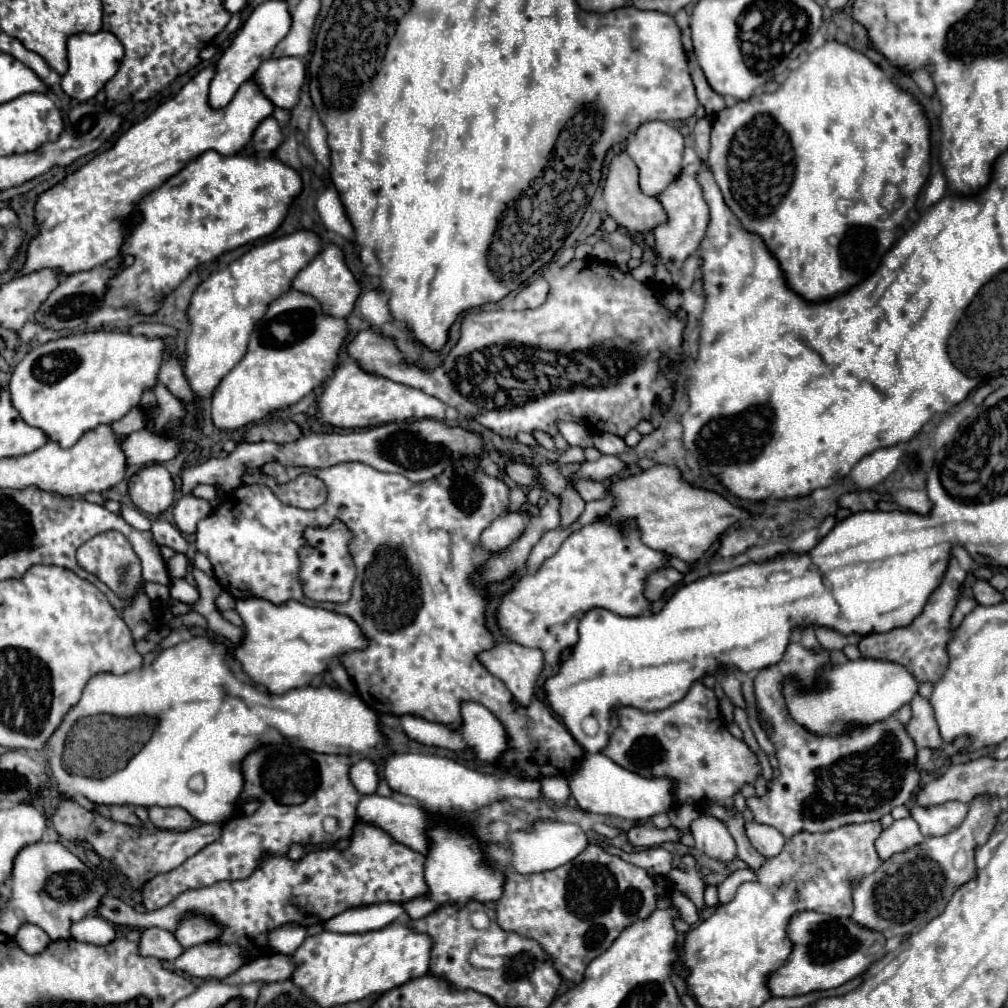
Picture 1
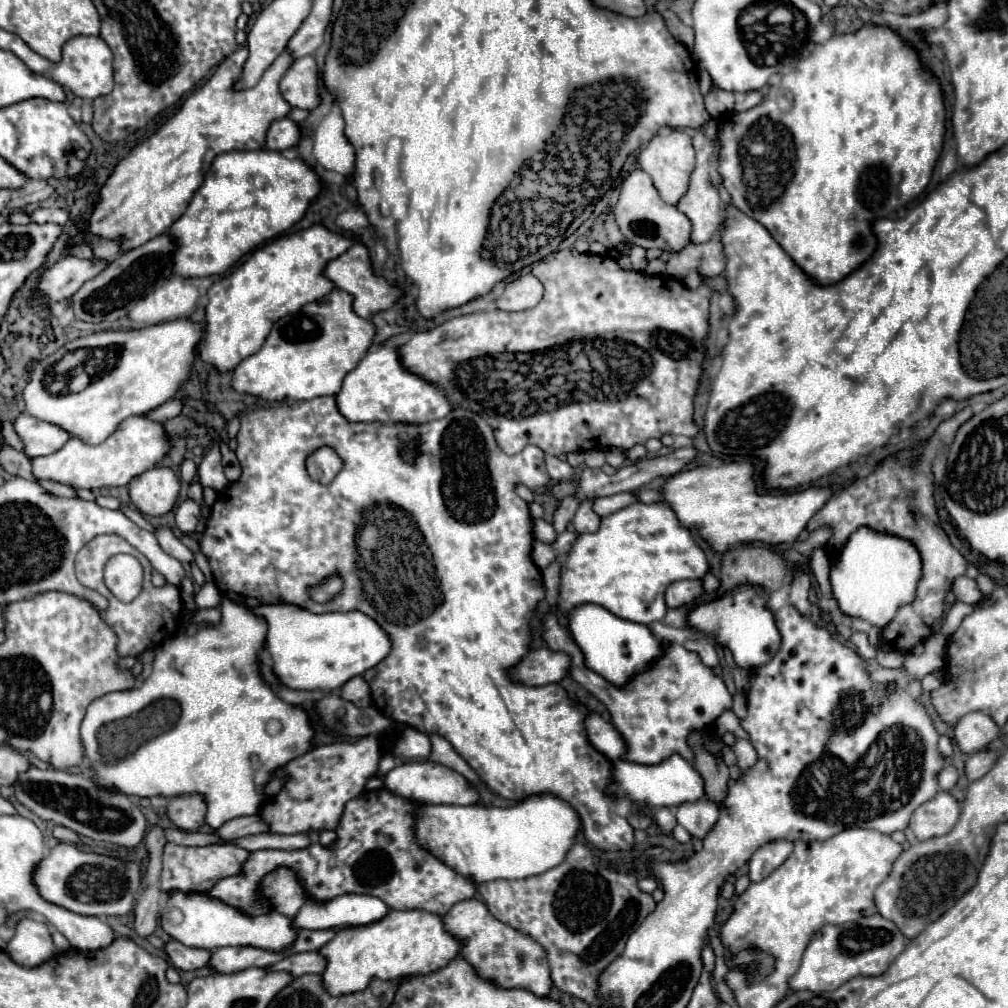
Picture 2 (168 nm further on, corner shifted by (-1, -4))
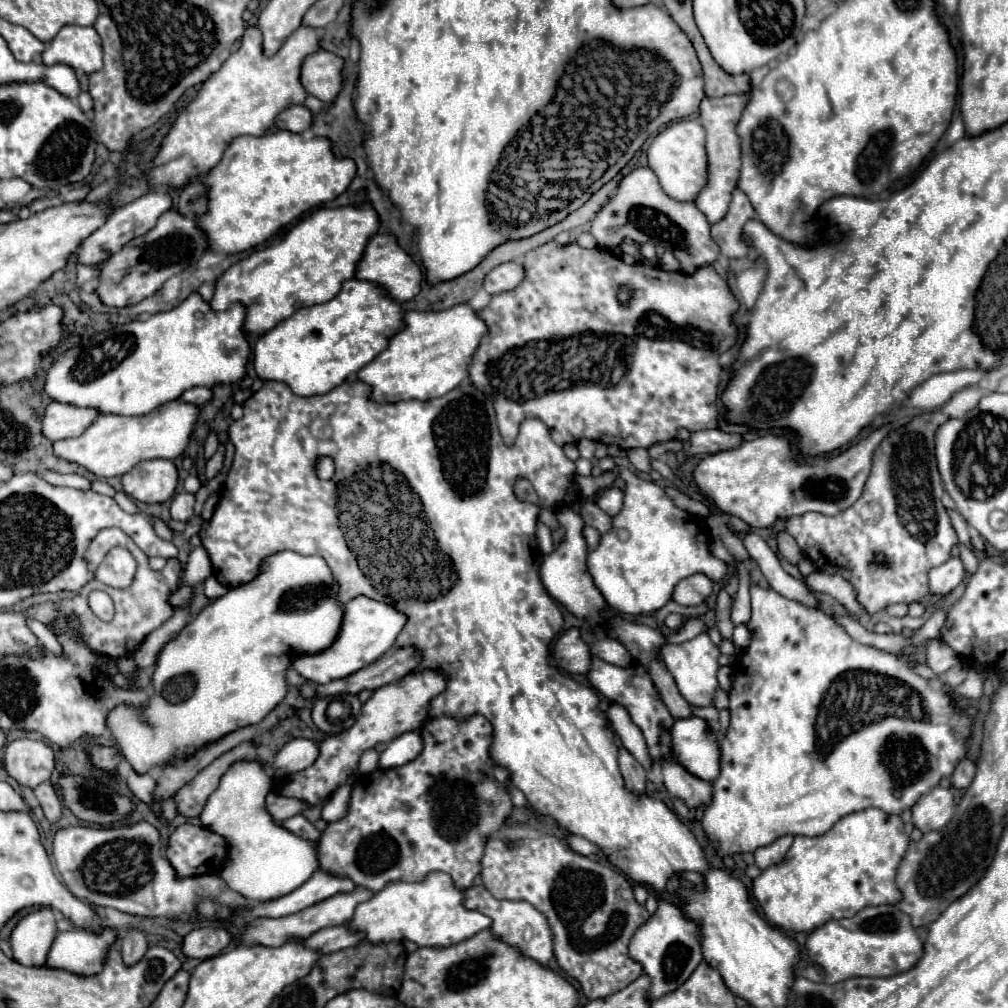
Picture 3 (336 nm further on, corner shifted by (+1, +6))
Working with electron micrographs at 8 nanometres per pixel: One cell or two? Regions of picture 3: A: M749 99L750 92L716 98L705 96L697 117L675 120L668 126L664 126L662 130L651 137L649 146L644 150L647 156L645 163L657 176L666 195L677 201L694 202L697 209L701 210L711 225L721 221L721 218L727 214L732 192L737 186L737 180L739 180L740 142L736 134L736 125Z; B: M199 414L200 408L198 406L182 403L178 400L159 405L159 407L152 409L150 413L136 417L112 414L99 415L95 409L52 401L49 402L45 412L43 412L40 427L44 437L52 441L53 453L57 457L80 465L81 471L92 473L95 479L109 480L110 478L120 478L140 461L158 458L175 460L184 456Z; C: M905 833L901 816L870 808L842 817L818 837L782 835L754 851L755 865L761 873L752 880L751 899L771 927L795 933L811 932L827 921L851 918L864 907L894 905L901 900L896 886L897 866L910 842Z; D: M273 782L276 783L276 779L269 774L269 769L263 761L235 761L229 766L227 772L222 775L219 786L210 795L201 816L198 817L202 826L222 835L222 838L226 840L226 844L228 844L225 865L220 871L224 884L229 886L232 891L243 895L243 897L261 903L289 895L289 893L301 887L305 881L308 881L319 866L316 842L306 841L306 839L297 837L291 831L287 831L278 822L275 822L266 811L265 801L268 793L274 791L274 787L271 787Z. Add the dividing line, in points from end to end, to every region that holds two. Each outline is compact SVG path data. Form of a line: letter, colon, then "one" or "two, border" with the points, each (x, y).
A: two, border (697, 117), (705, 134), (704, 148), (707, 173), (706, 182), (694, 197), (694, 201)
B: two, border (99, 415), (79, 435), (52, 442)
C: two, border (794, 836), (782, 859), (761, 870)
D: one

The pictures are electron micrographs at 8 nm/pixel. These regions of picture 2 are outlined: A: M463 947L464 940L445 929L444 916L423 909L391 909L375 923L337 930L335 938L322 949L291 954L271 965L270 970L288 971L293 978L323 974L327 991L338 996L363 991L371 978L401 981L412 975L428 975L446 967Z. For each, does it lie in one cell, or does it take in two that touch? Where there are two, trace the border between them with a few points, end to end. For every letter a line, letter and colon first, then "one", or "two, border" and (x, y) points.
A: two, border (318, 950), (326, 960), (322, 973)

